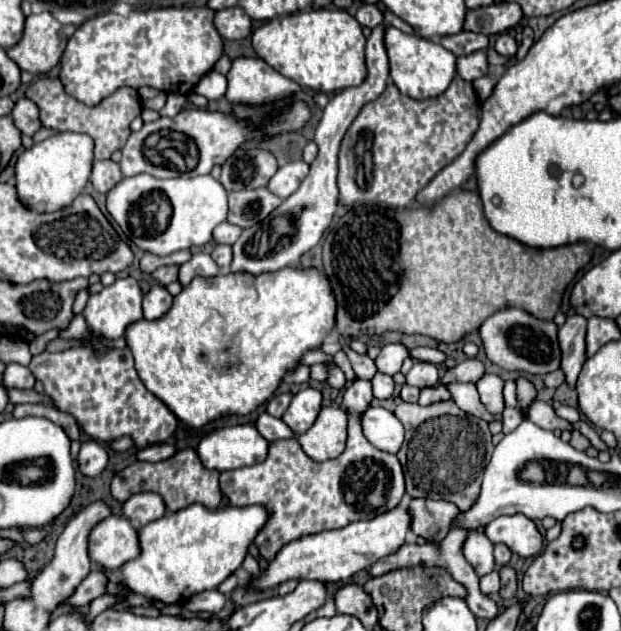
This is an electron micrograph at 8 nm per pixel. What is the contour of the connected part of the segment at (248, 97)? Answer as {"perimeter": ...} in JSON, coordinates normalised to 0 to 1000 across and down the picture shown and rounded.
{"perimeter":[[[378,94],[366,116],[366,160],[375,166],[433,166],[475,151],[485,138],[446,116],[424,94]]]}

